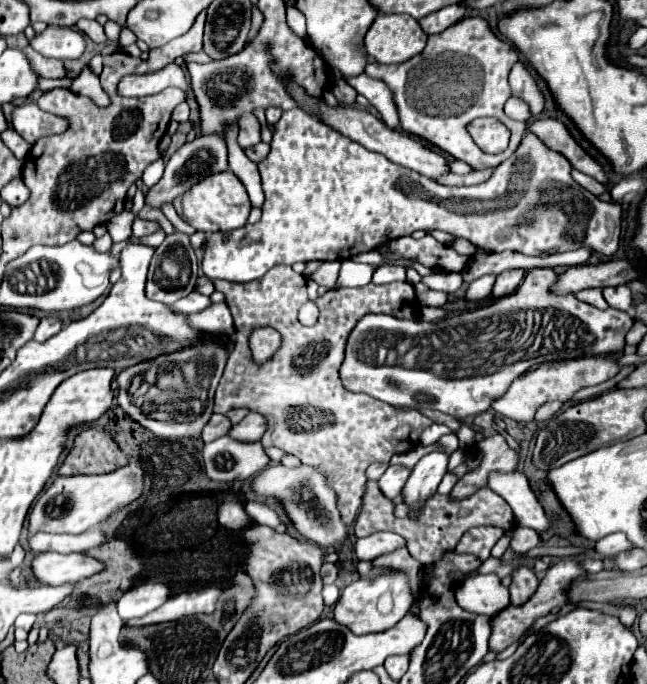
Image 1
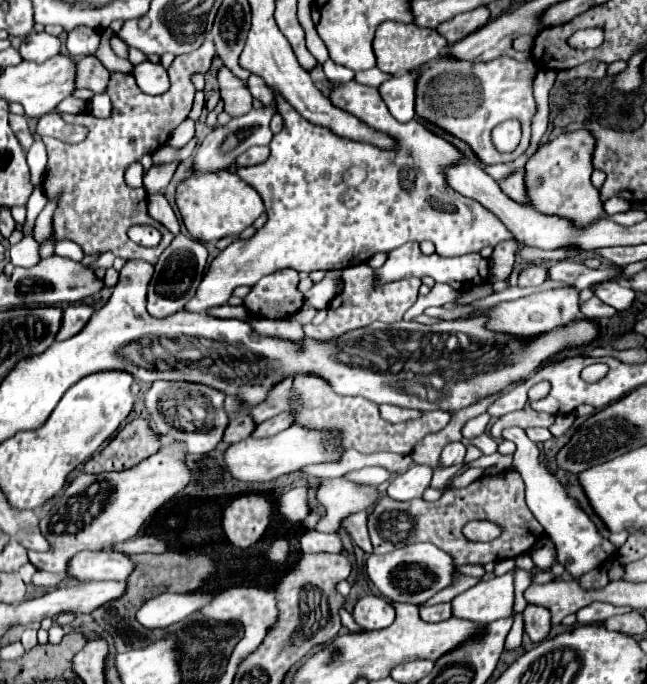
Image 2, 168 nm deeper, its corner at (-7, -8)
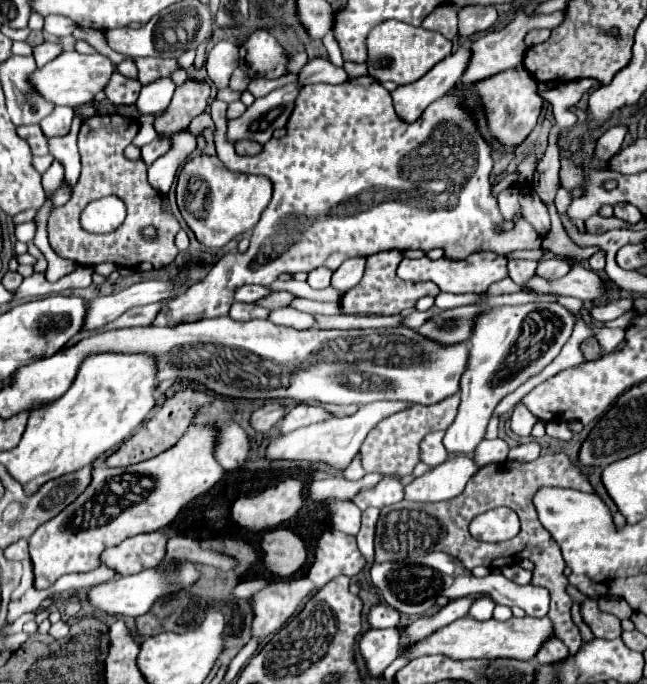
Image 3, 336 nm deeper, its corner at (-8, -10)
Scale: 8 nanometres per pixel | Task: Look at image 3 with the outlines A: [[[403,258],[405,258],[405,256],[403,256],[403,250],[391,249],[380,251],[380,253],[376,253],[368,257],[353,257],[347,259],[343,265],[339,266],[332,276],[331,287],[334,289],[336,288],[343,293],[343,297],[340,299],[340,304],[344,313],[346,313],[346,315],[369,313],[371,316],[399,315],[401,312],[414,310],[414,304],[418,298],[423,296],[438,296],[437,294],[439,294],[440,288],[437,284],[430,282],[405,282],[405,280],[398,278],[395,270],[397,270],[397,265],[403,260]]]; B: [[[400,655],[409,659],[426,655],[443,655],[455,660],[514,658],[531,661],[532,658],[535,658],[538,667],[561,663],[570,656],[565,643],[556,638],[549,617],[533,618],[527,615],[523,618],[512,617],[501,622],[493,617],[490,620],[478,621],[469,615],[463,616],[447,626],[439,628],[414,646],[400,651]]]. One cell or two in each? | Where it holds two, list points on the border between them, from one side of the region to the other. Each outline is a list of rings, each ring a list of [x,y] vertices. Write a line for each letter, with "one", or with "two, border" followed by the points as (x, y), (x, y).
A: two, border (366, 257), (364, 271), (360, 280), (343, 293)
B: two, border (555, 637), (551, 637), (537, 651), (535, 657)

